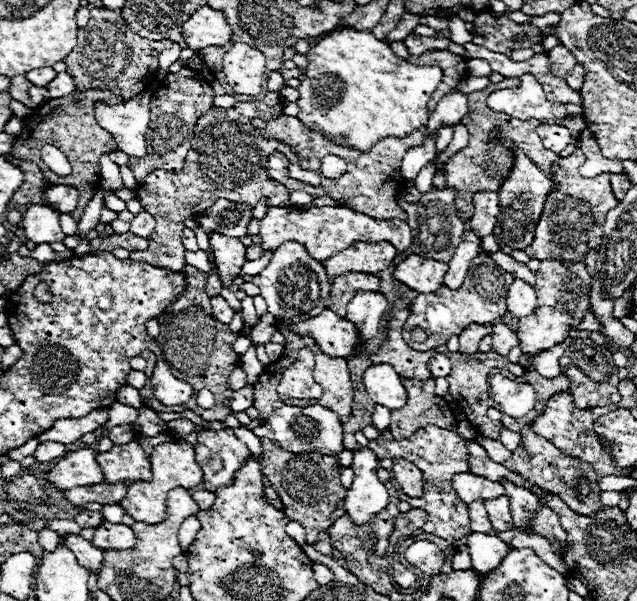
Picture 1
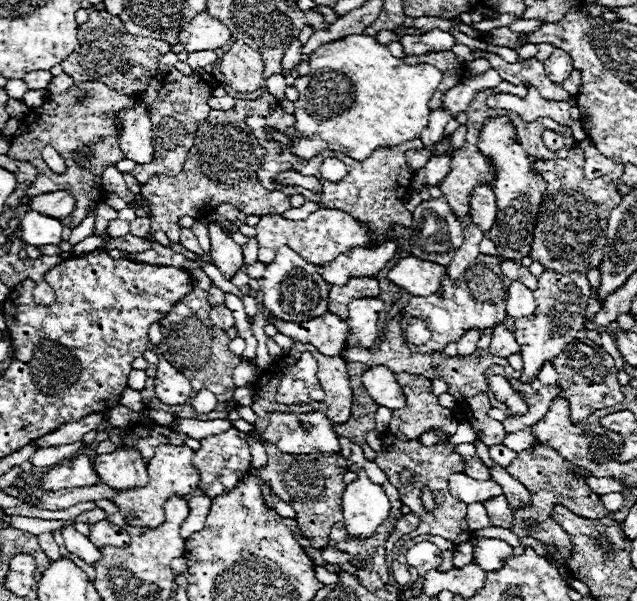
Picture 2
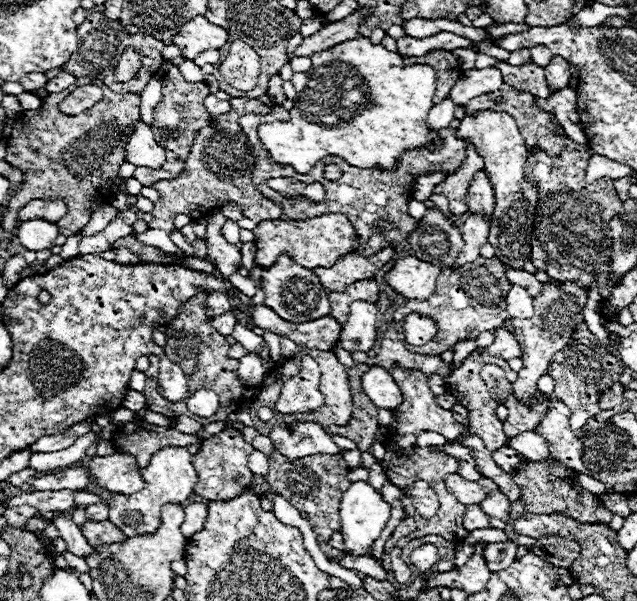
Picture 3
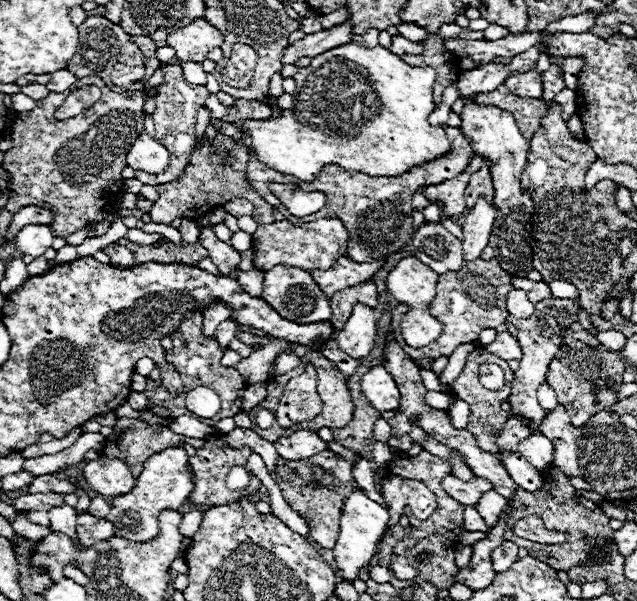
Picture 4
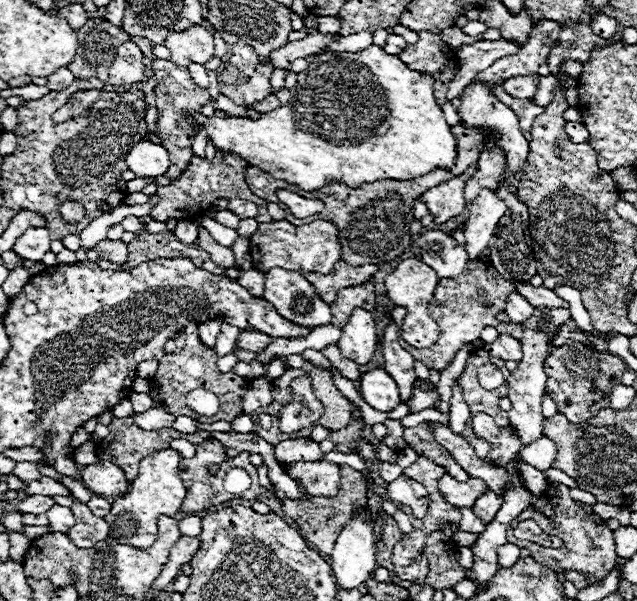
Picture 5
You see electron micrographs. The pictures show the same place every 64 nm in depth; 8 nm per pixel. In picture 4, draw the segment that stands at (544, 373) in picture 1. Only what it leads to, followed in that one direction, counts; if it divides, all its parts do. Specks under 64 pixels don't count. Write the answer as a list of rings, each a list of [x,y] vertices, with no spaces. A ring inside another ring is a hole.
[[[544,382],[542,386],[540,386],[540,390],[538,390],[538,400],[540,400],[540,406],[546,410],[546,412],[552,412],[556,406],[558,406],[558,402],[556,402],[556,394],[554,394],[554,390],[550,390],[550,386]]]

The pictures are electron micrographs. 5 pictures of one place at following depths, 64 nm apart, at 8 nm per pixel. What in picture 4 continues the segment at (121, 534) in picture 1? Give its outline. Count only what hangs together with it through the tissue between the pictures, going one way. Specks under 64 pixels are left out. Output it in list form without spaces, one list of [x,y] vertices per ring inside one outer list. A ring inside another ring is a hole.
[[[84,512],[82,516],[78,516],[76,536],[78,536],[80,546],[92,546],[100,540],[112,538],[114,536],[114,526],[104,518],[96,518],[96,516],[90,516],[88,512]]]

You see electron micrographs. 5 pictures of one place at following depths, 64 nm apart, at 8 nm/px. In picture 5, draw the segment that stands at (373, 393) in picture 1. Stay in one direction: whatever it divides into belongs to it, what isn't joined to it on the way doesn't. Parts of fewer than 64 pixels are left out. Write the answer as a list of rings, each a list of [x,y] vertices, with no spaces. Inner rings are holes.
[[[382,368],[366,372],[360,378],[360,392],[362,392],[364,400],[374,410],[380,410],[380,412],[390,412],[400,402],[400,394],[398,394],[396,382]]]

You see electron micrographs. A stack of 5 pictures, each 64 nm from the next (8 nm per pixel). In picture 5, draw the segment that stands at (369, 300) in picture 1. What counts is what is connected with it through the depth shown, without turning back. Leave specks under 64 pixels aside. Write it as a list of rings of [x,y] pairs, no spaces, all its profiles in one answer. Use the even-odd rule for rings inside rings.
[[[356,308],[348,324],[342,328],[342,338],[338,342],[342,356],[356,362],[358,366],[368,364],[374,356],[376,344],[378,336],[374,316],[362,308]]]

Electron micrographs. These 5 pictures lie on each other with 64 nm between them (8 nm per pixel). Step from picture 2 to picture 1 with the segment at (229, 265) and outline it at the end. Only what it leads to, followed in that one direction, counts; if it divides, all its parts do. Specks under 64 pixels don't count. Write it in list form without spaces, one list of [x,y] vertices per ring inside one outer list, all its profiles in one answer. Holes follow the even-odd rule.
[[[220,232],[210,234],[210,254],[214,258],[214,264],[218,268],[222,282],[221,296],[228,302],[235,312],[241,310],[241,302],[230,290],[234,284],[234,278],[240,274],[244,262],[246,262],[246,246],[238,238],[222,236]]]

